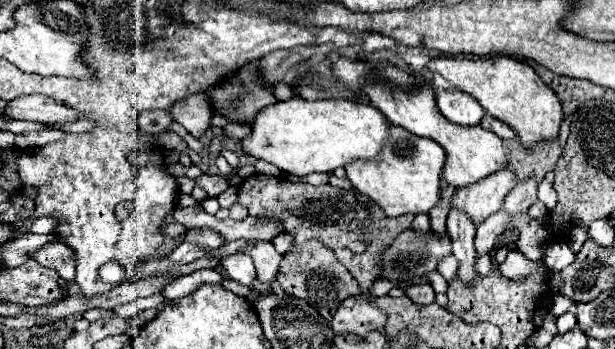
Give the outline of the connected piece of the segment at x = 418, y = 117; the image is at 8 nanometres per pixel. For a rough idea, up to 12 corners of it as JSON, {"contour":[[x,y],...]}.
{"contour":[[366,88],[394,126],[446,150],[442,178],[456,190],[510,162],[504,140],[458,128],[432,88]]}

